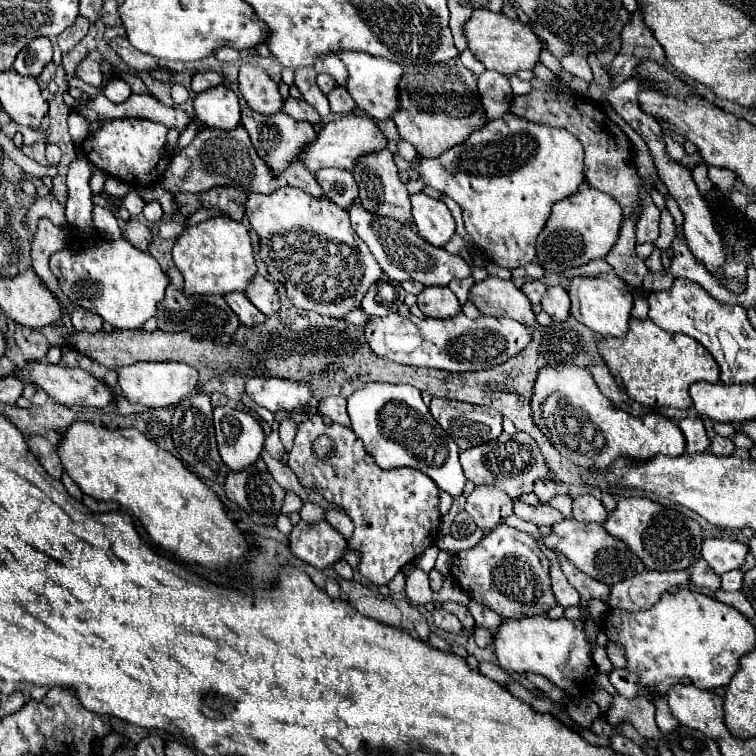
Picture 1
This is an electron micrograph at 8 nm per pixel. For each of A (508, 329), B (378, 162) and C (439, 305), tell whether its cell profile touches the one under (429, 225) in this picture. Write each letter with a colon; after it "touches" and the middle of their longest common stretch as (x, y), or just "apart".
A: apart
B: touches (410, 207)
C: apart

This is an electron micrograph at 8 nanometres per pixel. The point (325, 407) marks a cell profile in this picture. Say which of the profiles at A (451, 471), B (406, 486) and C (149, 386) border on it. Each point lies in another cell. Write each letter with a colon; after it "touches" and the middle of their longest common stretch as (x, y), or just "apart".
A: touches (347, 413)
B: touches (340, 423)
C: apart

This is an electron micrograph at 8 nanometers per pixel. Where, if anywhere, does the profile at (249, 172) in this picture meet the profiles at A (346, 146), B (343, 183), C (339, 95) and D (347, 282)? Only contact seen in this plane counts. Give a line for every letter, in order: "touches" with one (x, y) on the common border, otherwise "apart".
A: touches (305, 167)
B: touches (318, 184)
C: apart
D: touches (287, 186)

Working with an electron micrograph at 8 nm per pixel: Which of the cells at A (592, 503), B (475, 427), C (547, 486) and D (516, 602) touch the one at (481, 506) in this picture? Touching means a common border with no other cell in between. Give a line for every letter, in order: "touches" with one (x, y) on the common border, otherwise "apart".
A: apart
B: apart
C: apart
D: touches (493, 528)

